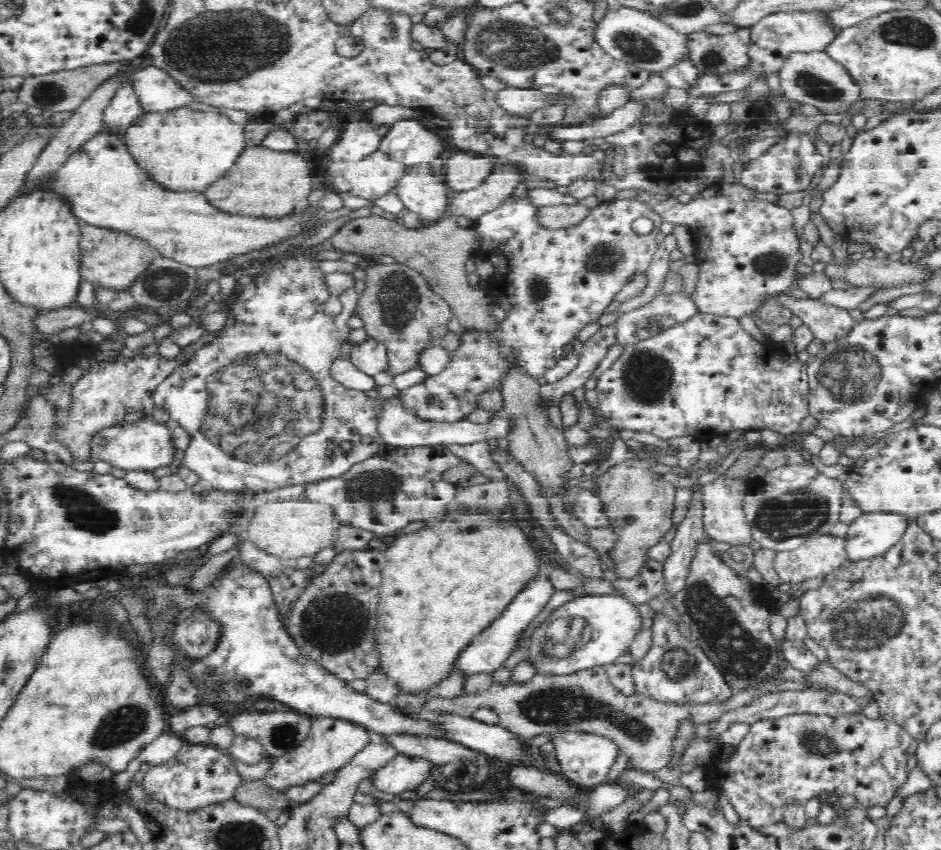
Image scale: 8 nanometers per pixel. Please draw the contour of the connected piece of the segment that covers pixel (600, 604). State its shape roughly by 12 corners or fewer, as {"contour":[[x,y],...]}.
{"contour":[[614,595],[557,608],[530,637],[540,673],[601,669],[644,618]]}

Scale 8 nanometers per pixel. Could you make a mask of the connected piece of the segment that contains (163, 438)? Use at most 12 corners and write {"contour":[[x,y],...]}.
{"contour":[[152,417],[108,428],[91,456],[125,471],[172,467],[174,433]]}

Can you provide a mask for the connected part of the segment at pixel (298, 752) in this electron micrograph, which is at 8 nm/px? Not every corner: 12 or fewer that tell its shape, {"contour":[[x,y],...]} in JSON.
{"contour":[[316,717],[292,752],[270,759],[262,791],[330,778],[368,746],[370,732]]}

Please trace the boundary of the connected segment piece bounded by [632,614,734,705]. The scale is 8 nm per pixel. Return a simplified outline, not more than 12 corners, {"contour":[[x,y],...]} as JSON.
{"contour":[[660,614],[634,686],[688,705],[732,696],[717,666]]}

